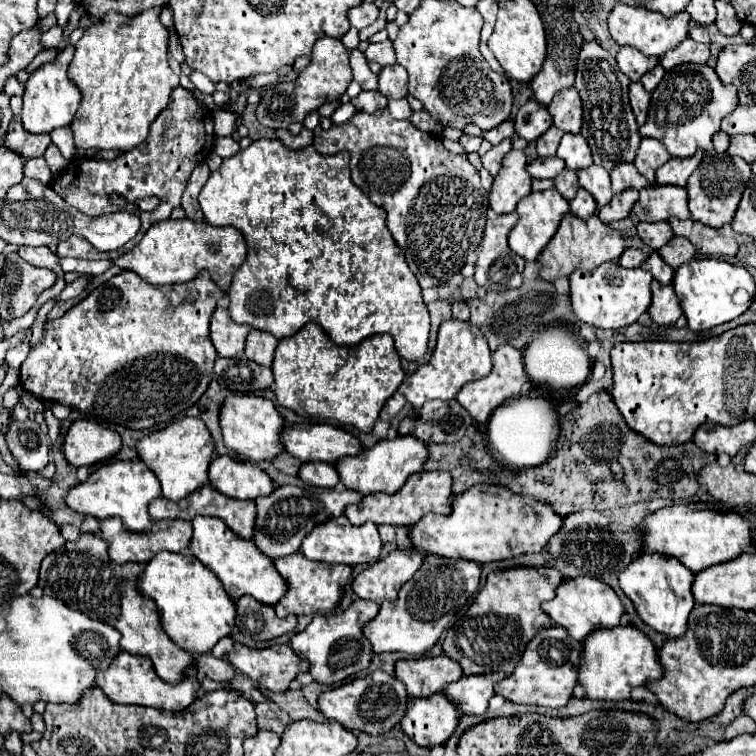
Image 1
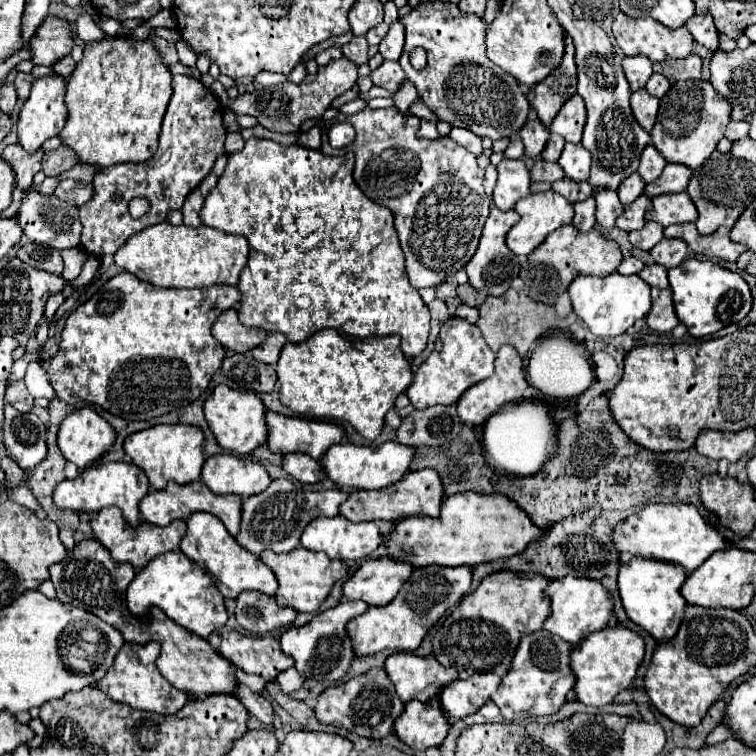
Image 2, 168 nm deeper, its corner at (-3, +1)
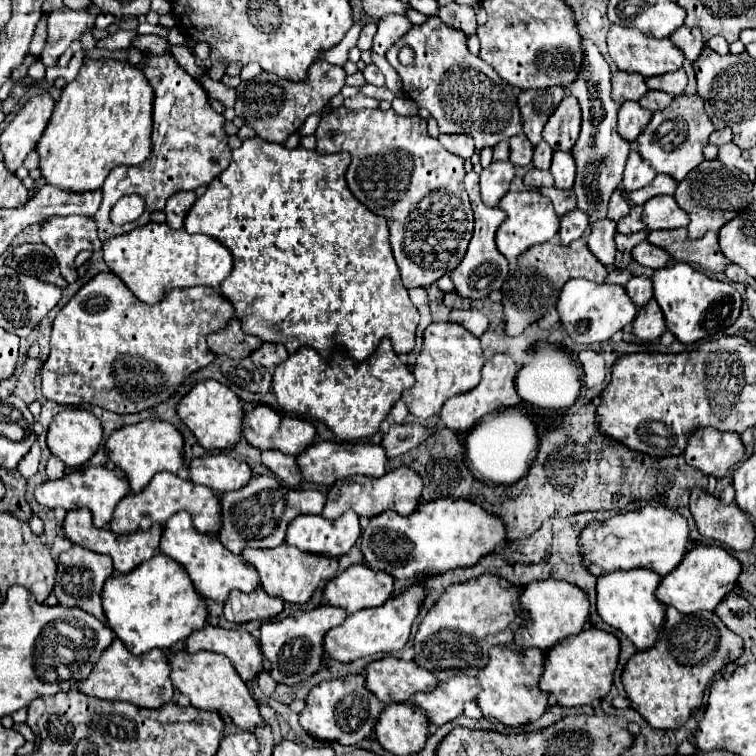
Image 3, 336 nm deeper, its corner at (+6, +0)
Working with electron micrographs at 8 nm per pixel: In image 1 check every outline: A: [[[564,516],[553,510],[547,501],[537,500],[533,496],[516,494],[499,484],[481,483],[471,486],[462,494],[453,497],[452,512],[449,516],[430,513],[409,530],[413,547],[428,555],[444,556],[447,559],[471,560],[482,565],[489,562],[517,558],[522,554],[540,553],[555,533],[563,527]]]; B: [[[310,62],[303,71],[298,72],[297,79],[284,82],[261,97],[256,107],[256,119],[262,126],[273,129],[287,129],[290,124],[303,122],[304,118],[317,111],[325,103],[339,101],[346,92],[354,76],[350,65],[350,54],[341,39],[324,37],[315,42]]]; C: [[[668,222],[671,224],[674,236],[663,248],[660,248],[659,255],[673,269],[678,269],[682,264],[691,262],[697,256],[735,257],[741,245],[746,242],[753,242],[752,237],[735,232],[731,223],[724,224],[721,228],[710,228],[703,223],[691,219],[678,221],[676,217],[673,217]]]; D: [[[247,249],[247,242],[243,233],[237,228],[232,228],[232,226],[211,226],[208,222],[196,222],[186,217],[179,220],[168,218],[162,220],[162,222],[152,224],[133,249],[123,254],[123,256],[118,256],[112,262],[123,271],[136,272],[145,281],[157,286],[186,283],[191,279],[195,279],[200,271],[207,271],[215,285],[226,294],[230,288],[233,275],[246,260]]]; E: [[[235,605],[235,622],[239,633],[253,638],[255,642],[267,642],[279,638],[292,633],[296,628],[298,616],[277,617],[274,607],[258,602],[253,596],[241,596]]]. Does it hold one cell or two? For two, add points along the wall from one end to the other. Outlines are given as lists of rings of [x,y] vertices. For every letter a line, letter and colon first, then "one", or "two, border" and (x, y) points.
A: one
B: one
C: two, border (674, 235), (683, 235), (693, 246), (697, 255)
D: one
E: one

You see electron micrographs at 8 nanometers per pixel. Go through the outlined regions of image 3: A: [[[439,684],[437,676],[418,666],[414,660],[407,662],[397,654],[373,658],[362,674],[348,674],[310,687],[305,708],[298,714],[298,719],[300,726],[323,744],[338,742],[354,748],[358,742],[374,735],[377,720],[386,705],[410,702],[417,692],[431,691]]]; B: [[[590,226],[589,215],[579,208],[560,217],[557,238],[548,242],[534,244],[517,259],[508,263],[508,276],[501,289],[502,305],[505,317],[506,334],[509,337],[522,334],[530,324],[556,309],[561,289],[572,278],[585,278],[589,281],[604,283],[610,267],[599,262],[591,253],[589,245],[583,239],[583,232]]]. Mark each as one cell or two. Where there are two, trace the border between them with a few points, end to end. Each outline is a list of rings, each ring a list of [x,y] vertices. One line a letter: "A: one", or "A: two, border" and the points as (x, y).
A: two, border (364, 672), (364, 684), (386, 704)
B: two, border (557, 238), (564, 245), (579, 237), (582, 238)

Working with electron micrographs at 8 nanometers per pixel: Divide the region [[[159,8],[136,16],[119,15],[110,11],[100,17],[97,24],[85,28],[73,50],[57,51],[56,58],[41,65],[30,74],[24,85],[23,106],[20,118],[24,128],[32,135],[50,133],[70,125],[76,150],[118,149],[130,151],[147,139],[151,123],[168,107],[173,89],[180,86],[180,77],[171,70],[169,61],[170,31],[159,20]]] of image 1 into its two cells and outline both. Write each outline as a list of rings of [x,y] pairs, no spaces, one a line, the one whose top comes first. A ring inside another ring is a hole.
[[[149,8],[149,10],[139,13],[136,16],[119,15],[118,12],[110,11],[106,16],[100,17],[101,20],[97,24],[91,24],[85,28],[85,32],[81,36],[79,42],[75,46],[75,52],[73,55],[73,61],[68,68],[68,76],[73,80],[74,84],[79,86],[80,95],[82,100],[80,101],[79,109],[75,114],[72,122],[72,136],[74,138],[74,145],[76,150],[88,150],[88,149],[118,149],[122,152],[130,151],[132,148],[136,148],[137,145],[144,143],[147,139],[151,123],[155,121],[157,115],[159,115],[165,107],[168,107],[173,89],[180,86],[180,77],[174,74],[171,70],[169,61],[167,59],[169,55],[169,40],[170,31],[163,26],[161,20],[159,20],[159,14],[162,10],[159,8]]]
[[[73,50],[57,51],[56,58],[41,65],[30,74],[24,85],[23,106],[20,118],[24,128],[32,135],[50,133],[62,126],[71,125],[82,100],[79,86],[68,76],[68,68],[73,61]]]

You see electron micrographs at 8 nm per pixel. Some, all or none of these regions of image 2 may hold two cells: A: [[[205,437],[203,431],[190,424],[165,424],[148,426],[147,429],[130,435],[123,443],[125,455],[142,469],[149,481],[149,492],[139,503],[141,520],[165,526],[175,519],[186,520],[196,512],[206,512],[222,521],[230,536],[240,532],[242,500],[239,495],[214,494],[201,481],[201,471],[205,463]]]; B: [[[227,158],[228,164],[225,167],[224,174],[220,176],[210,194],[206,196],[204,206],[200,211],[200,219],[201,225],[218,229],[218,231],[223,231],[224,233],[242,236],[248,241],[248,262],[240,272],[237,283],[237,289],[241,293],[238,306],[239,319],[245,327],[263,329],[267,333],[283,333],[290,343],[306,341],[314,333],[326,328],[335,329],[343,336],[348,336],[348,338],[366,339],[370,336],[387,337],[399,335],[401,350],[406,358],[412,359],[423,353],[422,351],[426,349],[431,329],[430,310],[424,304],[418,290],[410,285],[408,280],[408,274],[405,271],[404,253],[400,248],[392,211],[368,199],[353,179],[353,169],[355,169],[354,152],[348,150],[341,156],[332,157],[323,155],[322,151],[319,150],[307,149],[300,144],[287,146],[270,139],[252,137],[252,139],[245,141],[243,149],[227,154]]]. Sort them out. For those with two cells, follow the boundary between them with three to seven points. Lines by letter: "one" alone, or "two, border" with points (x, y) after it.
A: two, border (200, 480), (180, 483), (171, 479), (160, 489), (150, 489)
B: one

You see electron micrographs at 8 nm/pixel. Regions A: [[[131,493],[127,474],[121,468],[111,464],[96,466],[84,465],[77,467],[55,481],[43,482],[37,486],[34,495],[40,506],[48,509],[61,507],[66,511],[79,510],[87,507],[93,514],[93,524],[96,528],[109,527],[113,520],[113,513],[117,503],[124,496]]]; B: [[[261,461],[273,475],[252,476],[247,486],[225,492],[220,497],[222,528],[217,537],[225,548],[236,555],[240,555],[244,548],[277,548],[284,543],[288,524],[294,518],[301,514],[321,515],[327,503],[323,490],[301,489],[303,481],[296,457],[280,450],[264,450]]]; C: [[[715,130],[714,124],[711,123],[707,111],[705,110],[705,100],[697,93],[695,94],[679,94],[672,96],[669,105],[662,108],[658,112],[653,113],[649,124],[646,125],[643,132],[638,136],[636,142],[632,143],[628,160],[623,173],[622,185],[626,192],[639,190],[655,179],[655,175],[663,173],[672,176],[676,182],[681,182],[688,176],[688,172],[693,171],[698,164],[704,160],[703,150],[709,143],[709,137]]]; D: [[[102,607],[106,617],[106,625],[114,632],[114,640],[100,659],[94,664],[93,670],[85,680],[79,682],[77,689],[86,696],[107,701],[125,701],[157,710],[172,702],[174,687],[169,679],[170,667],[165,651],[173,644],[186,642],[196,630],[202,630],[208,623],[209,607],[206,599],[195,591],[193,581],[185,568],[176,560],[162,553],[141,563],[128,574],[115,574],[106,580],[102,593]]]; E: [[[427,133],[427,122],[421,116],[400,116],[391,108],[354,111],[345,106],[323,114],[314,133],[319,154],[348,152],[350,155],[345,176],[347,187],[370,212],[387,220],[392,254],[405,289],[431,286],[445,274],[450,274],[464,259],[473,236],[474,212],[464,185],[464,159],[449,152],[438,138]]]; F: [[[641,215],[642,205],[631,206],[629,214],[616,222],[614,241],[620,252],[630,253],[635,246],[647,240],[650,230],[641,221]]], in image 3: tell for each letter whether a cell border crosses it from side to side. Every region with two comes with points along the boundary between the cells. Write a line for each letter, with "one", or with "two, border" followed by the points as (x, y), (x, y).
A: one
B: two, border (273, 475), (287, 487), (300, 488)
C: two, border (636, 142), (638, 153), (658, 172)
D: two, border (115, 637), (118, 637), (135, 654), (154, 648), (164, 651)
E: one
F: two, border (646, 229), (640, 229), (631, 233), (617, 233)

